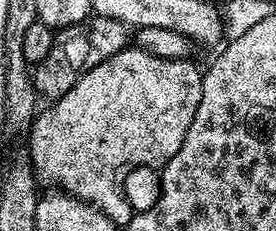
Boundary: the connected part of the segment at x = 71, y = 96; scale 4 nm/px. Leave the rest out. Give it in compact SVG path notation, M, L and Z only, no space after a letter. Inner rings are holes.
M127 48L96 64L96 68L80 76L64 96L53 99L52 104L47 105L50 107L29 123L28 153L35 175L46 177L54 182L50 184L57 184L73 198L94 206L94 200L98 200L102 192L100 154L104 154L104 142L170 142L170 152L180 152L180 144L184 144L184 136L196 116L202 95L203 71L192 63L184 58L164 60L160 56L148 56L148 52L137 48Z

